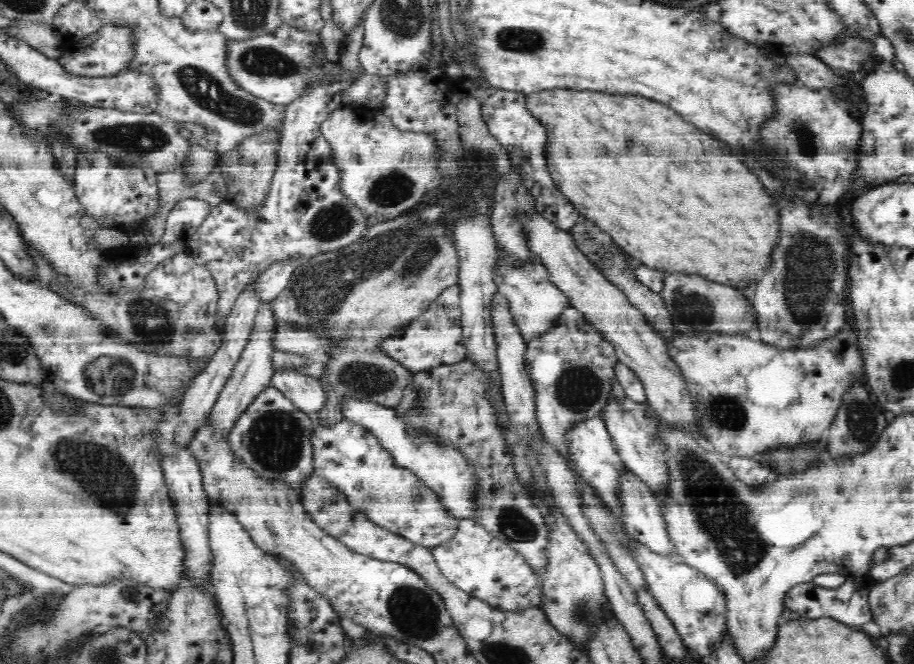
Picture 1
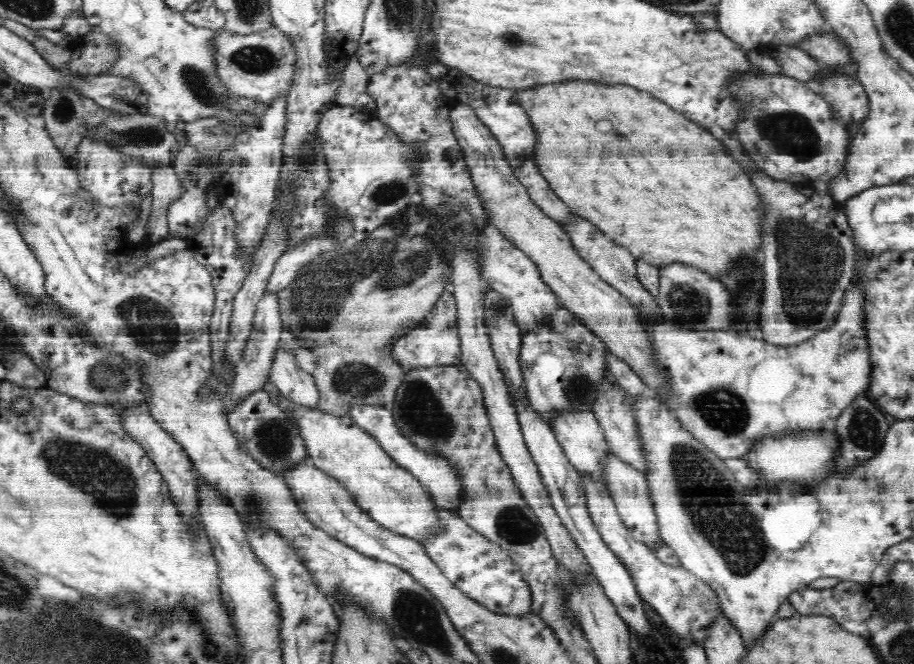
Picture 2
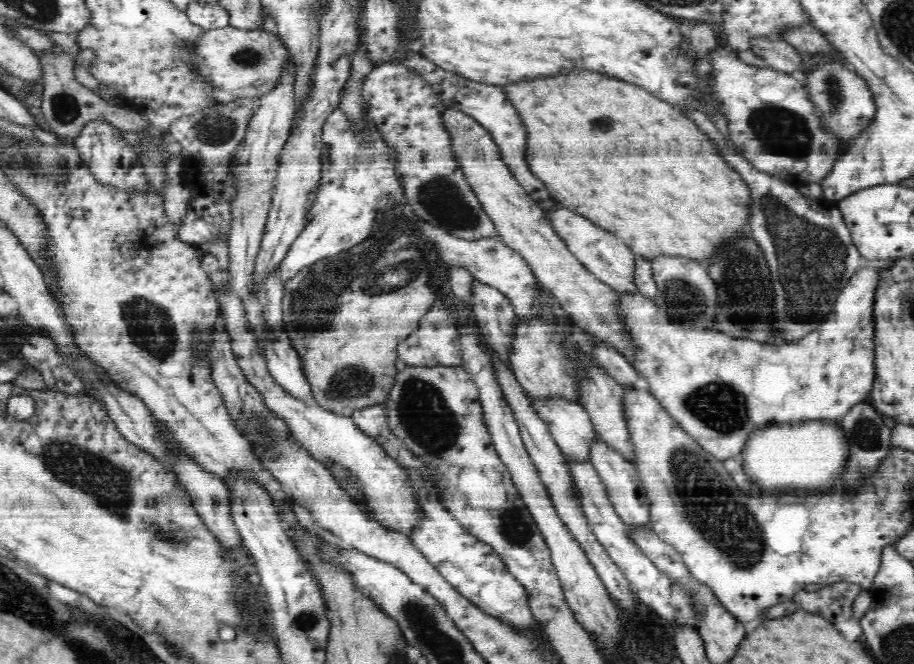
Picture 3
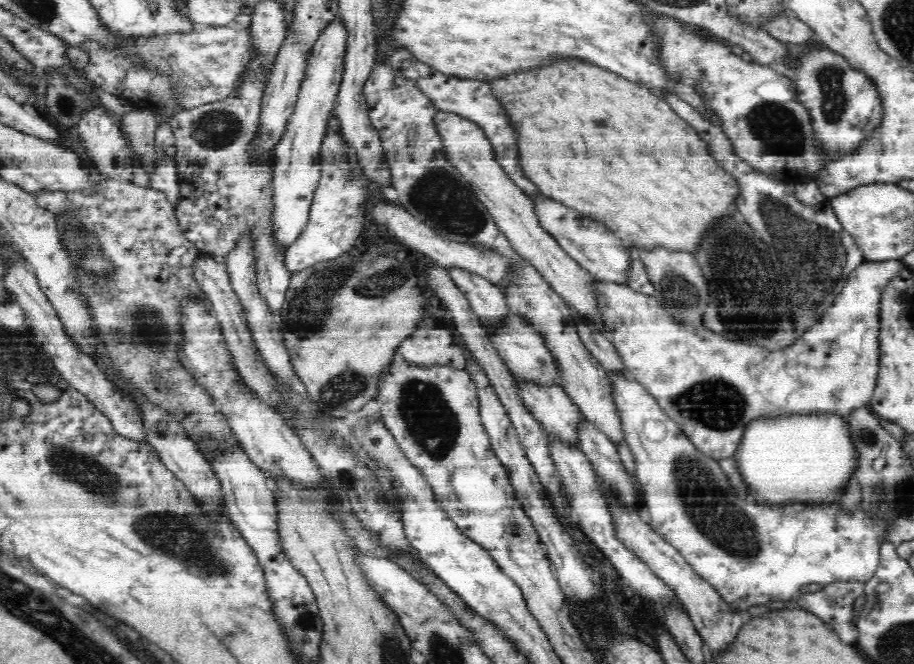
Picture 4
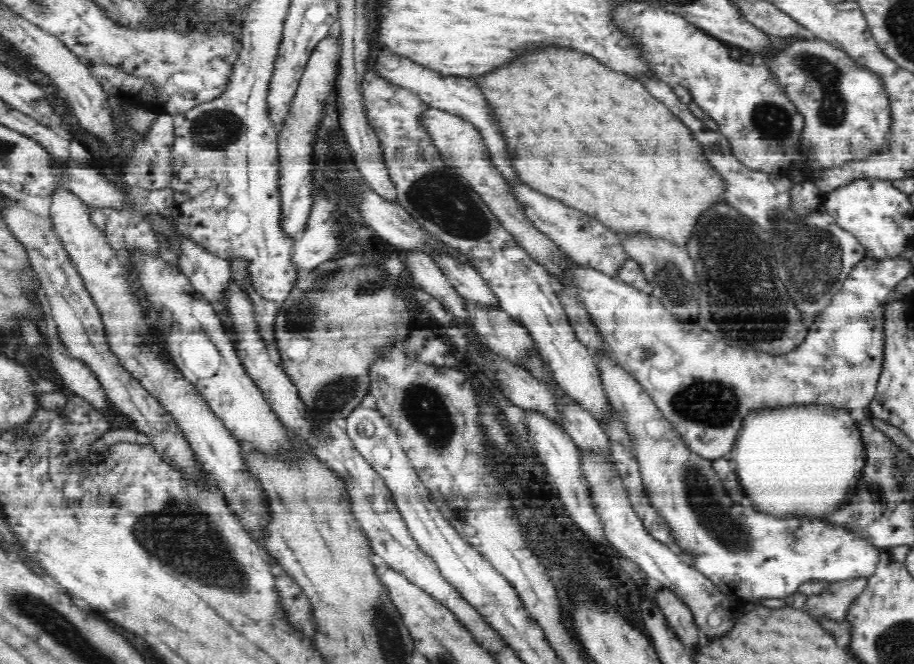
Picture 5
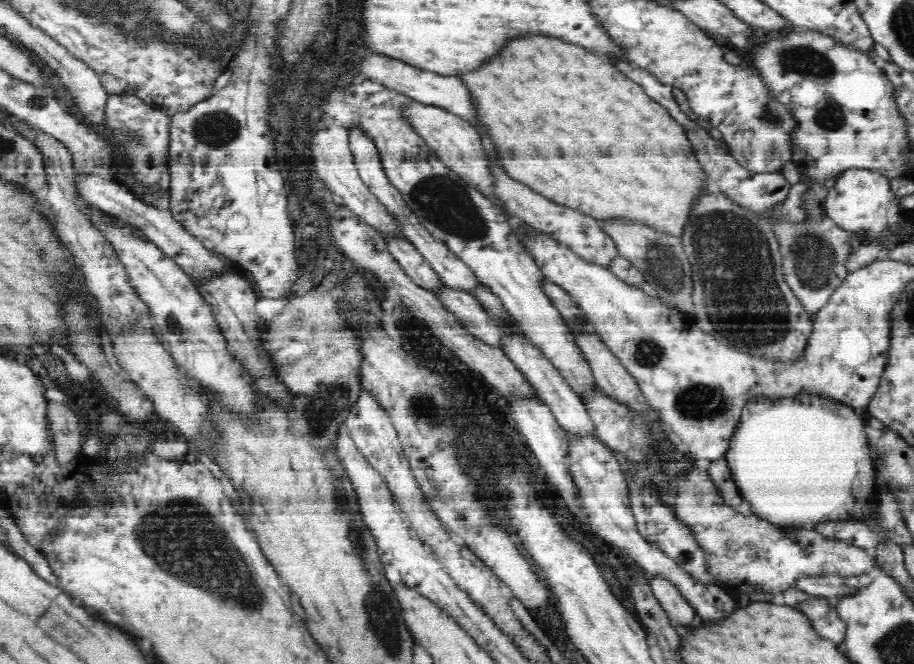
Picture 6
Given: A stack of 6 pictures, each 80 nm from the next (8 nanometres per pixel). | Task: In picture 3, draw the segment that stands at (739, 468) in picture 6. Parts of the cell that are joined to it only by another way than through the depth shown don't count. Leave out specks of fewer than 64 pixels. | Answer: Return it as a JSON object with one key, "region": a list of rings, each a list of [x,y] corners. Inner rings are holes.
{"region":[[[818,421],[818,426],[798,426],[798,428],[782,426],[776,430],[762,429],[761,432],[756,432],[749,438],[744,452],[740,455],[743,458],[746,474],[762,486],[764,494],[774,494],[774,492],[782,492],[788,486],[808,488],[808,490],[832,486],[832,482],[842,472],[842,458],[846,458],[847,450],[842,429],[839,428],[837,422]]]}

